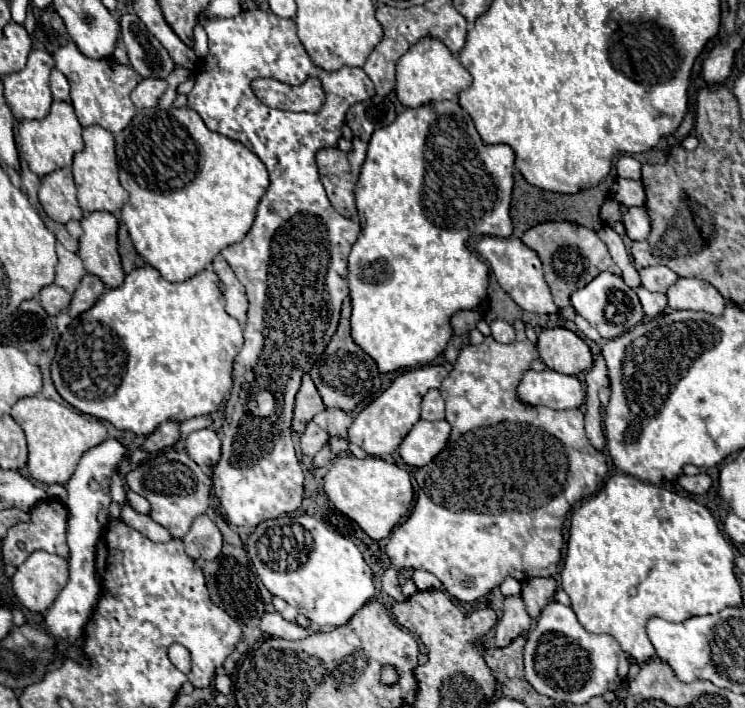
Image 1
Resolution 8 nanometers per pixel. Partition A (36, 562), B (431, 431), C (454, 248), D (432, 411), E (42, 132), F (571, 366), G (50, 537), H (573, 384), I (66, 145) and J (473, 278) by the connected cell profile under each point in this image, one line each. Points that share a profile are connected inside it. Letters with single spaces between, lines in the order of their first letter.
A
B
C J
D
E I
F
G
H

